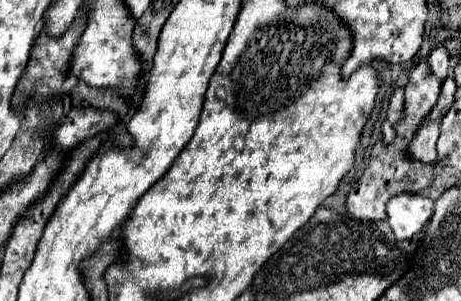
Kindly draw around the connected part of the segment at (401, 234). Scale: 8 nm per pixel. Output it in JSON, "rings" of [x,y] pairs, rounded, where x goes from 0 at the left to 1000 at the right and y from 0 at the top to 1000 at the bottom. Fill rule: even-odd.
{"rings":[[[870,641],[839,674],[839,734],[866,801],[905,781],[935,728],[944,674],[931,654]]]}

